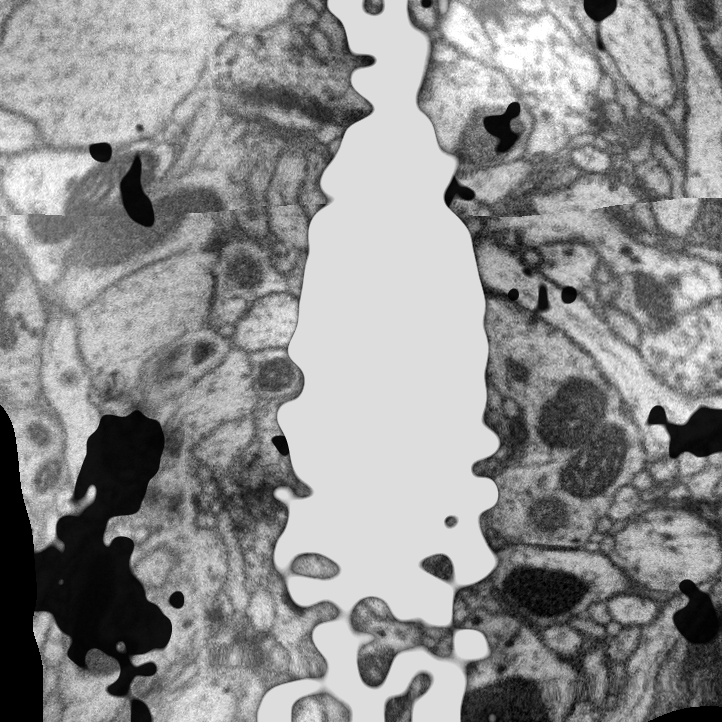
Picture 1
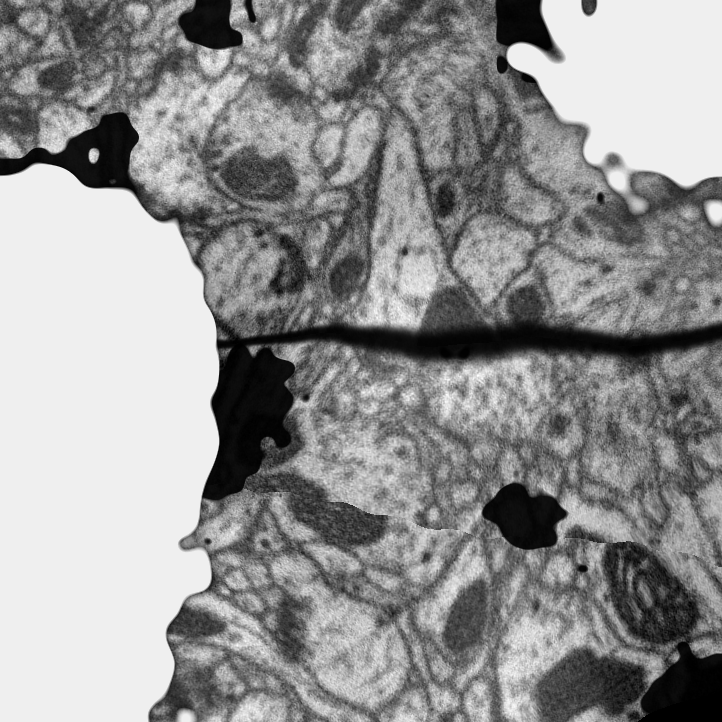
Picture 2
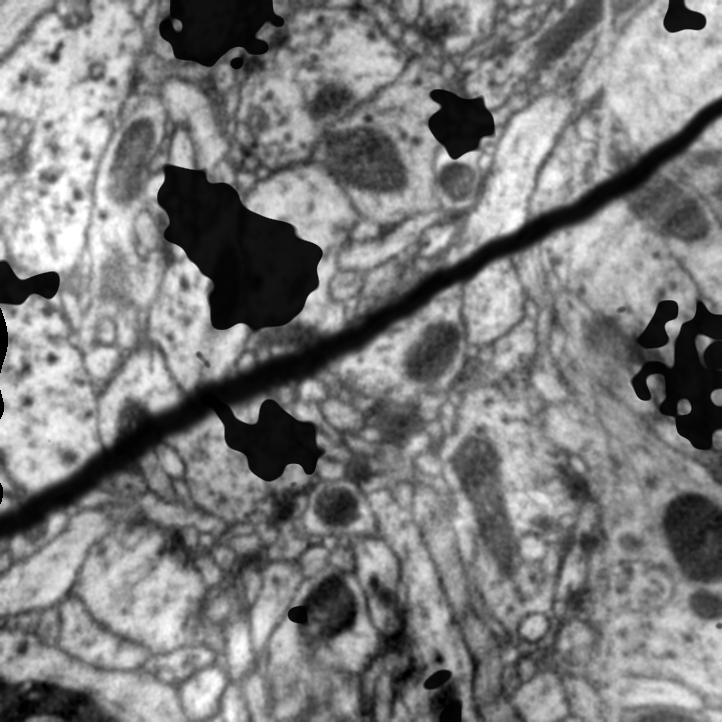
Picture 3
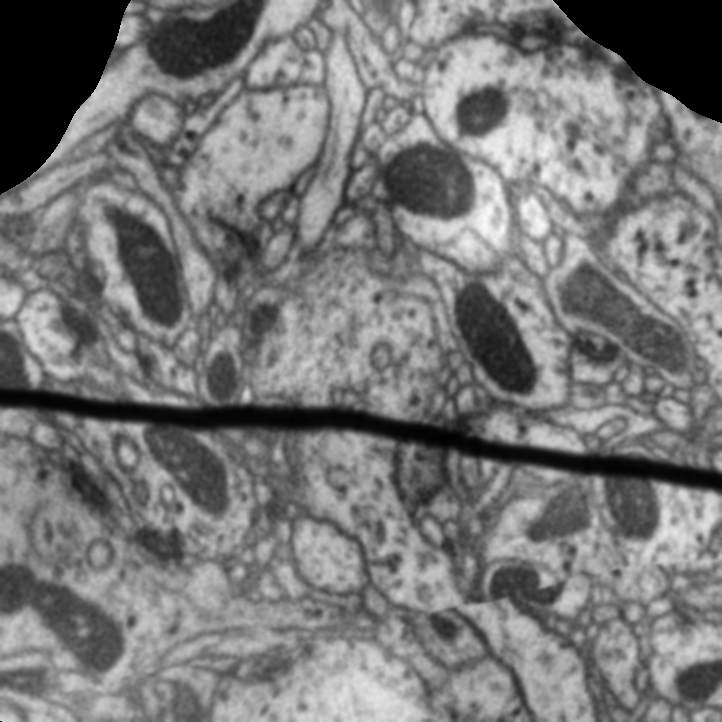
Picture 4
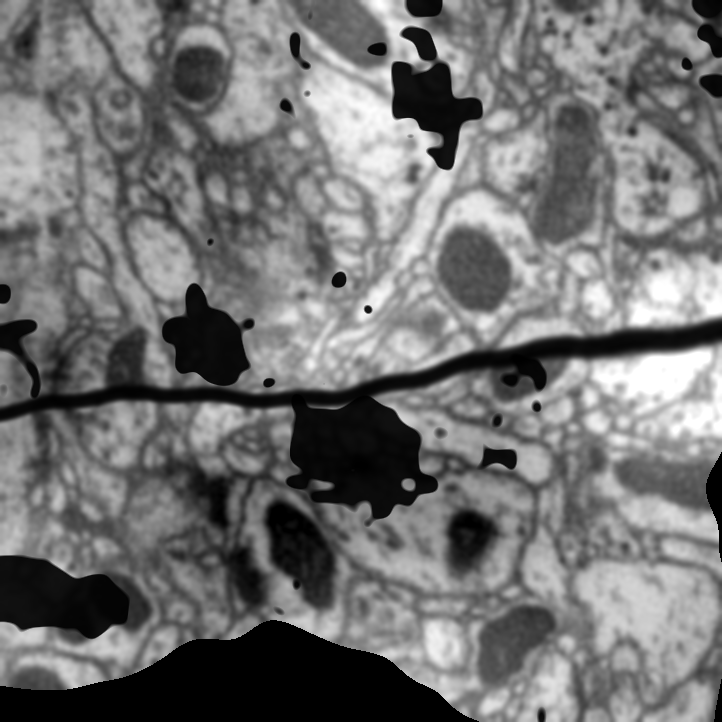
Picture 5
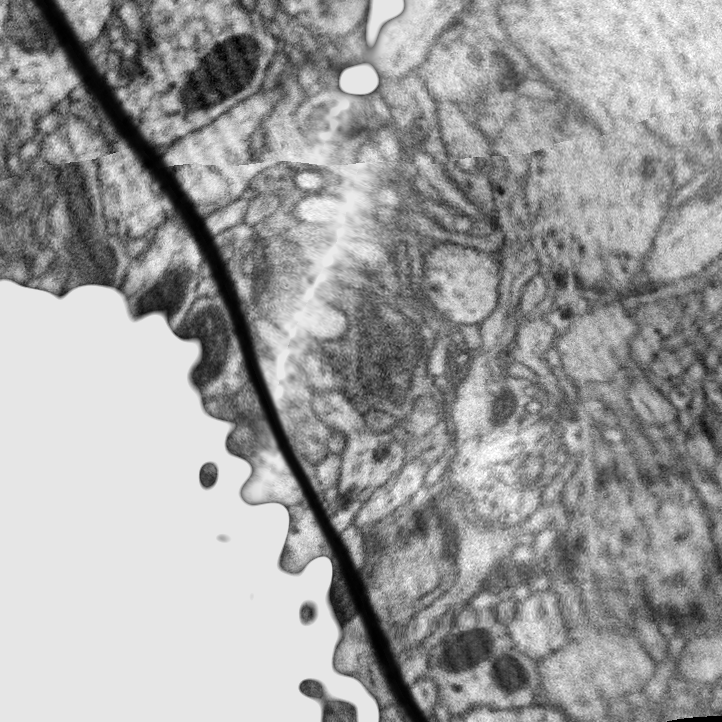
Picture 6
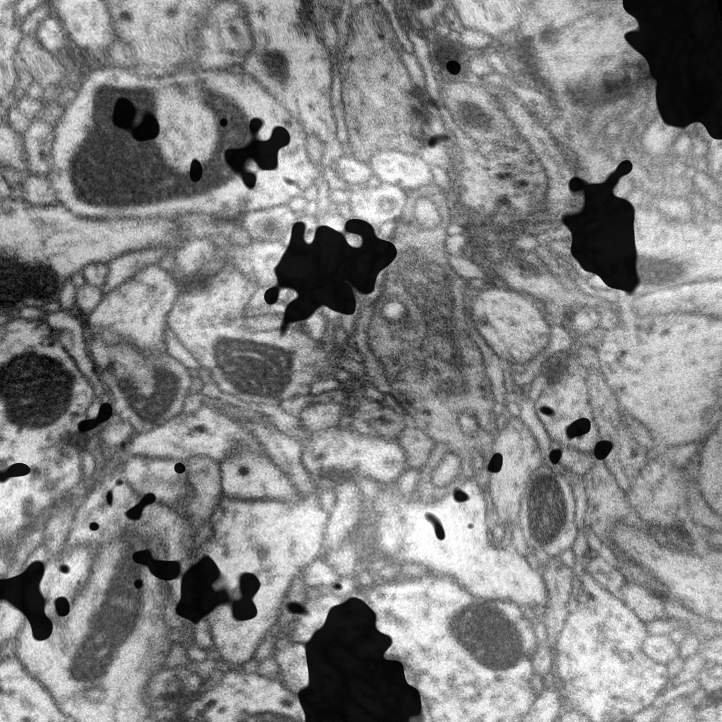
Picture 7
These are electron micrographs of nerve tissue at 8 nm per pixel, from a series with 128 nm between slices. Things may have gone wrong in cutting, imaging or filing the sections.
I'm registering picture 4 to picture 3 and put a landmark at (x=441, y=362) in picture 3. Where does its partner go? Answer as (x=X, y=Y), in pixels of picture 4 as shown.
(x=288, y=489)

